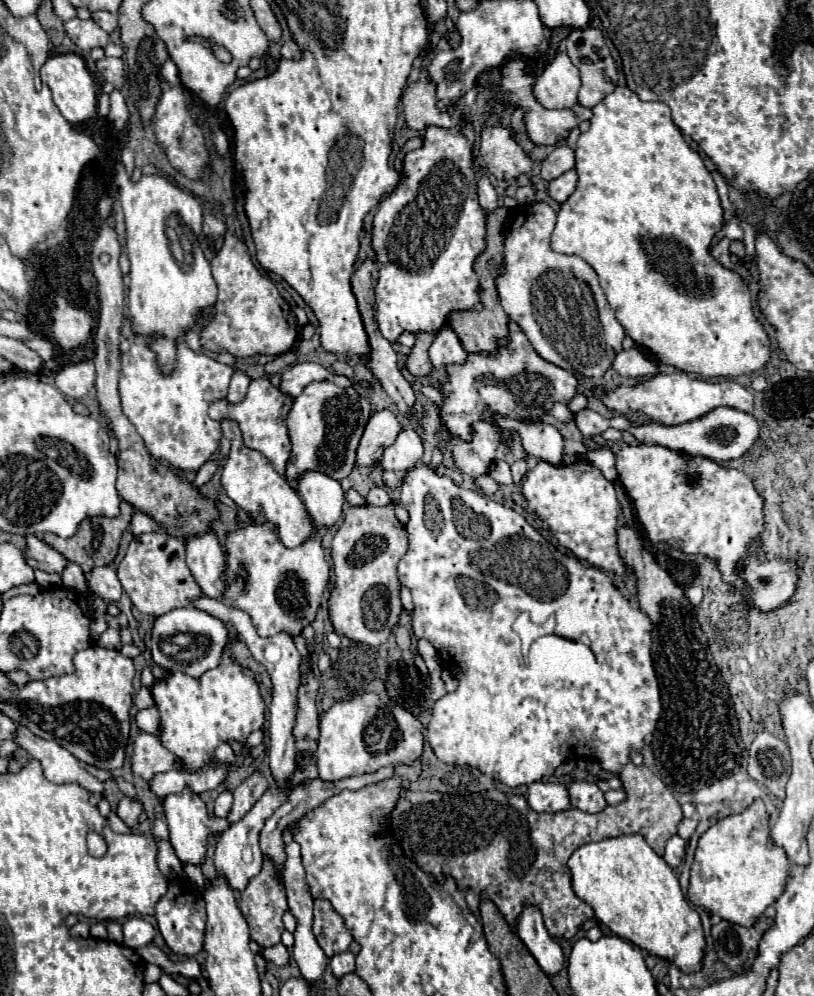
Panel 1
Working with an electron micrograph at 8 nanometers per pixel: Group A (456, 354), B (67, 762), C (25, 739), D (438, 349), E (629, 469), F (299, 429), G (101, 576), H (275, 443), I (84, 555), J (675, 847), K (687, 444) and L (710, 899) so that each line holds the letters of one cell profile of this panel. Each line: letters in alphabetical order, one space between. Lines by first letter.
A D
B C
E
F
G
H
I
J
K
L

